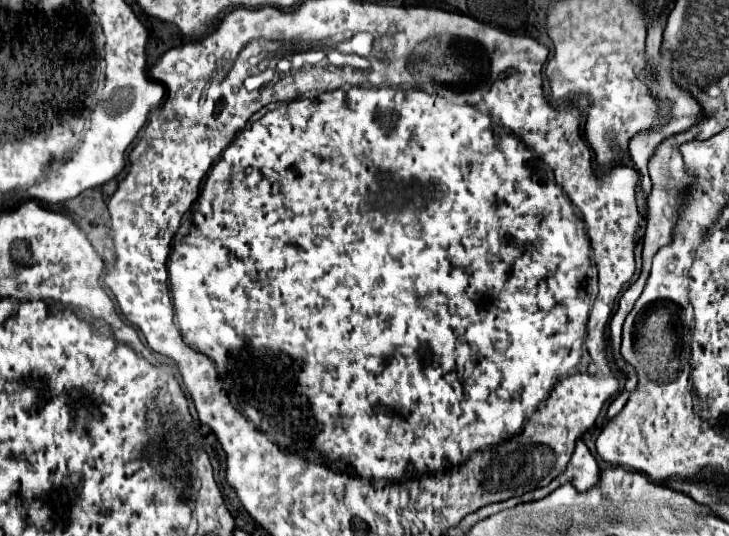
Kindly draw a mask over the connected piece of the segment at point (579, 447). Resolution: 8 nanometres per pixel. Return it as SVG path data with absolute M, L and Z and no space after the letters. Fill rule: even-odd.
M578 439L576 443L576 451L572 455L572 461L568 463L568 469L562 477L554 479L550 485L534 491L534 493L528 493L528 495L522 495L522 497L514 497L514 499L508 499L508 501L502 501L500 503L500 509L510 509L518 503L524 503L524 501L536 501L536 499L542 499L546 495L550 495L554 489L558 489L560 485L564 483L574 483L574 487L584 493L588 491L590 487L594 487L598 483L598 475L600 475L600 467L598 467L598 461L596 457L590 453L590 449L586 447L586 443L582 439Z

